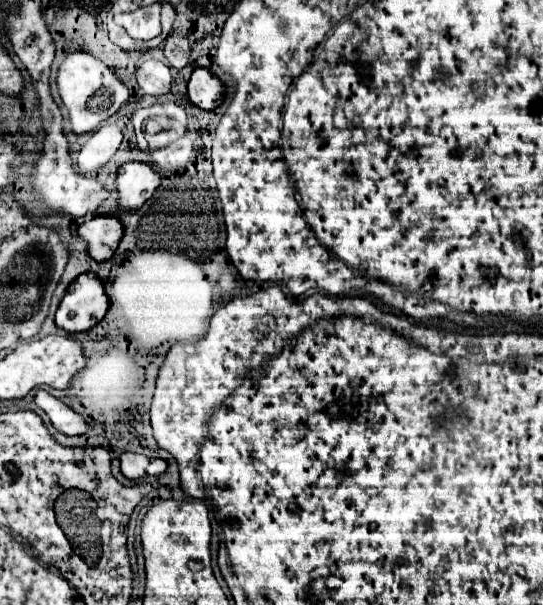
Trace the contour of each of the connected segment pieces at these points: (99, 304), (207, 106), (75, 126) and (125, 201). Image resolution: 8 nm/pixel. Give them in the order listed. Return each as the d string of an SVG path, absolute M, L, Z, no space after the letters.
M81 274L59 302L55 324L65 332L87 332L103 320L107 308L109 298L105 298L103 282L95 274Z
M195 68L187 84L187 98L201 110L215 110L223 102L223 84L205 68Z
M73 52L69 54L57 72L57 90L63 100L63 106L69 112L71 132L75 136L83 136L99 126L99 122L113 116L121 104L129 100L129 90L125 84L113 74L109 66L105 66L101 60L93 58L85 52Z
M127 162L117 172L117 206L121 210L139 210L155 192L161 178L141 162Z

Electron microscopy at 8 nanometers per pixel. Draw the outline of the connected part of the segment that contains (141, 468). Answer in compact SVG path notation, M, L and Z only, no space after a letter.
M121 454L121 472L127 478L133 478L133 480L143 478L147 464L149 464L147 456L141 456L141 454Z

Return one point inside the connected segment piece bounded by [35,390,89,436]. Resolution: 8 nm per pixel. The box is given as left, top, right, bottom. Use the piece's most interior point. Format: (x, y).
(62, 417)

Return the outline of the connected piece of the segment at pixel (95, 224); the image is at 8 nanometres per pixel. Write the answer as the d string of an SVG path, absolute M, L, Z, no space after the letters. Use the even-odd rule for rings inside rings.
M93 216L79 226L79 238L87 242L89 258L95 262L111 260L123 236L123 226L111 216Z

